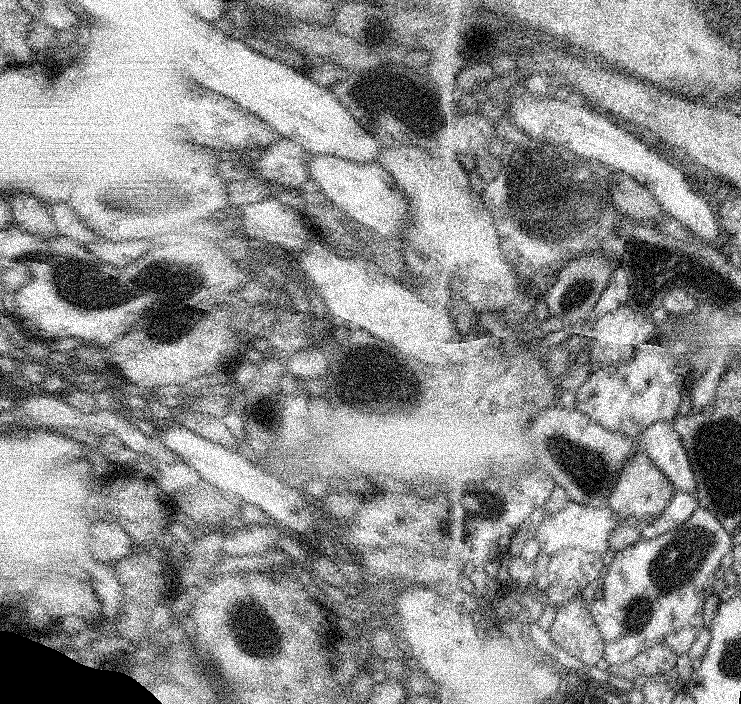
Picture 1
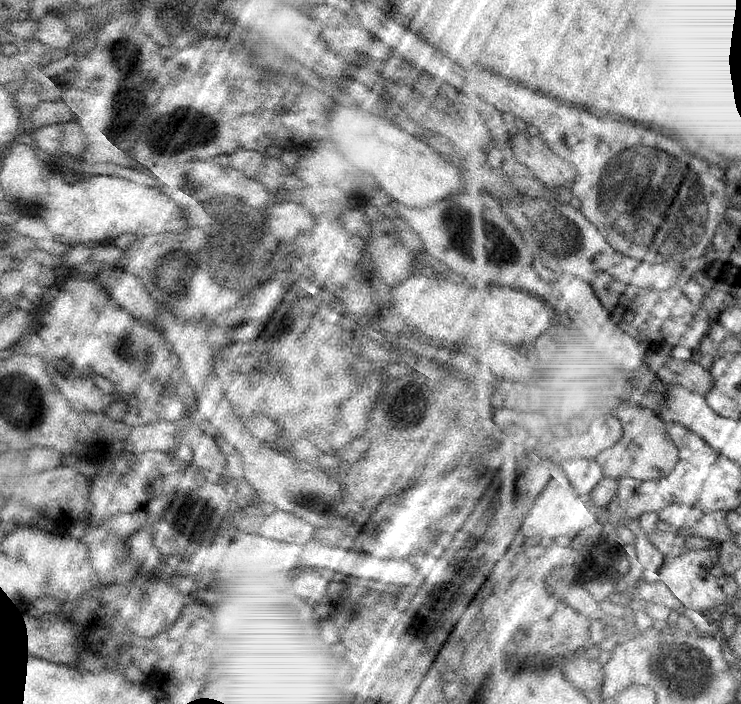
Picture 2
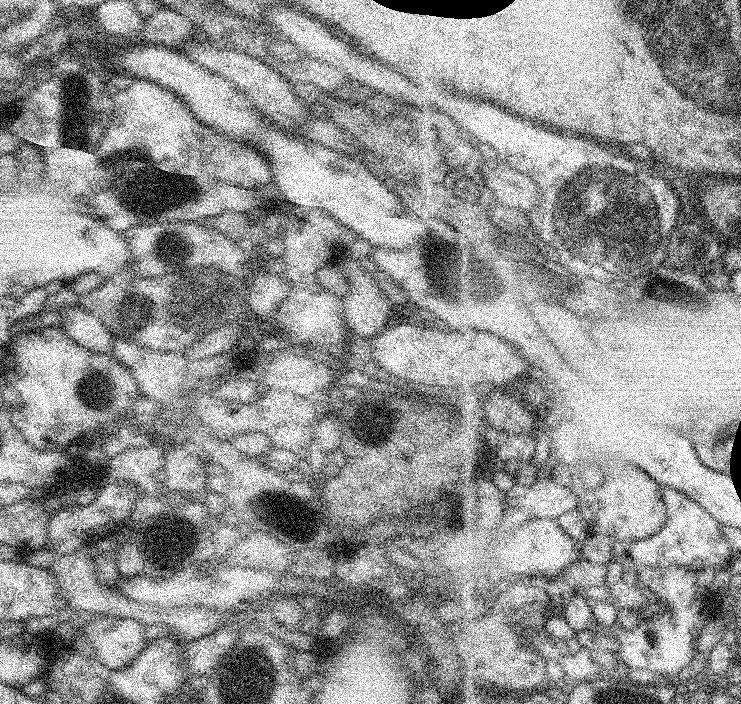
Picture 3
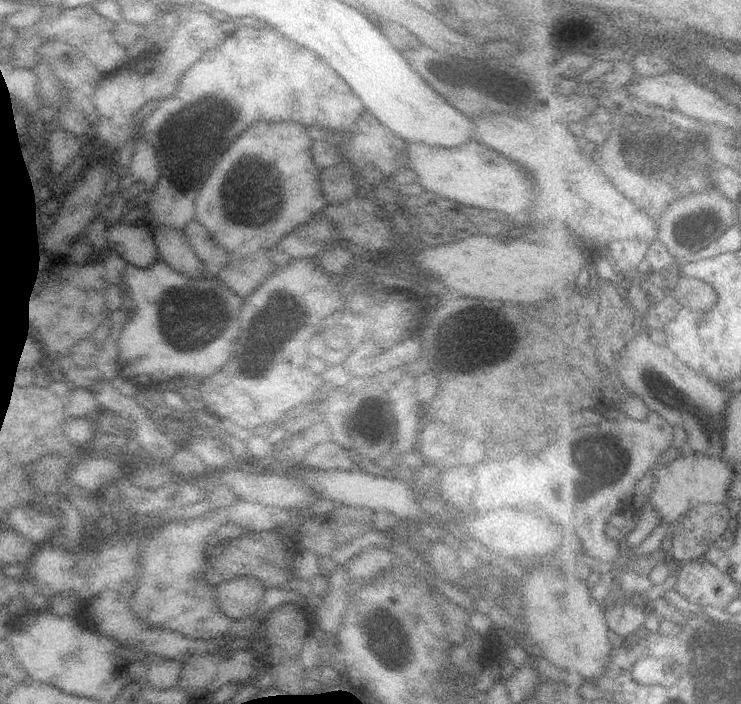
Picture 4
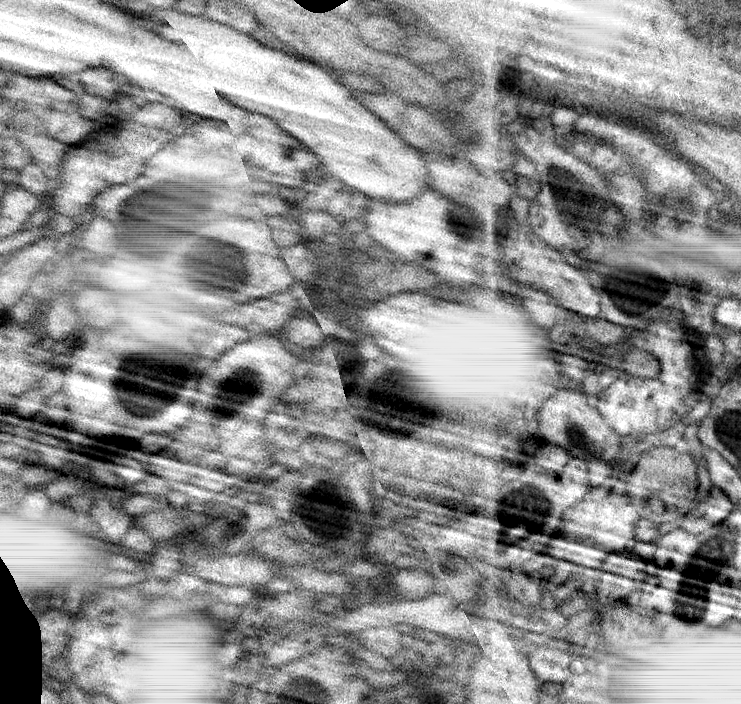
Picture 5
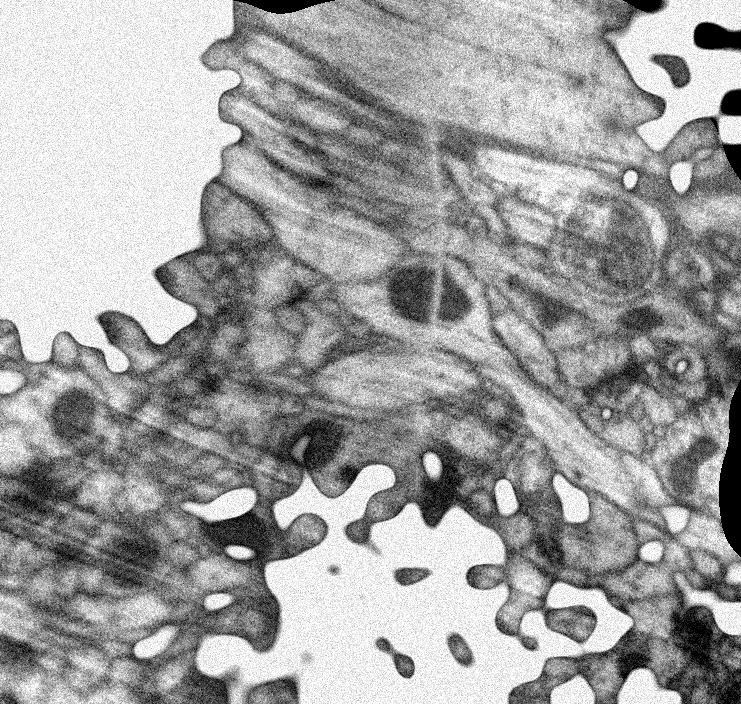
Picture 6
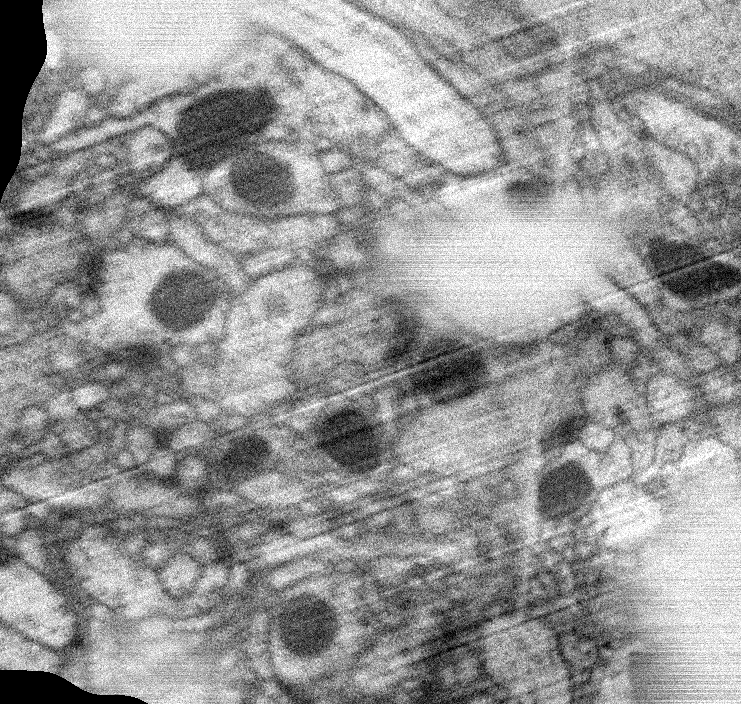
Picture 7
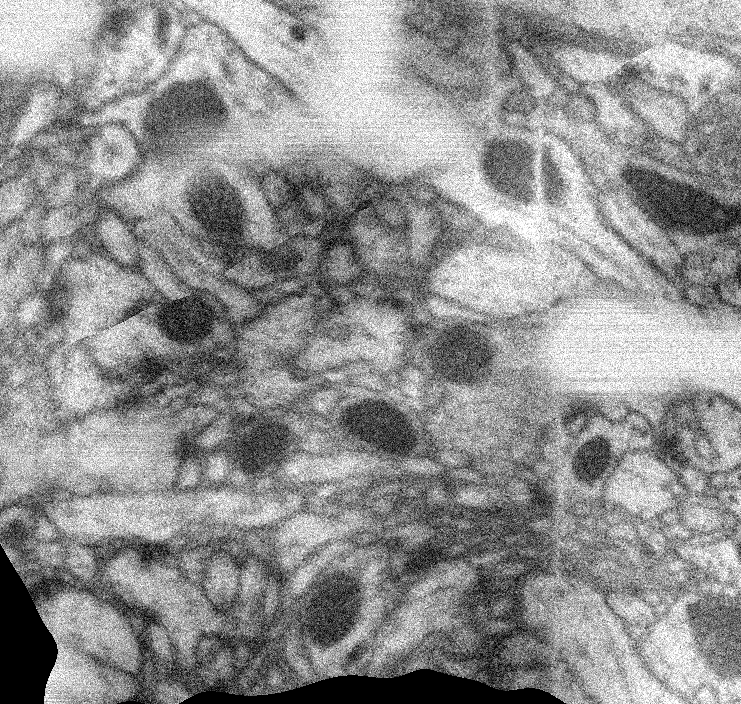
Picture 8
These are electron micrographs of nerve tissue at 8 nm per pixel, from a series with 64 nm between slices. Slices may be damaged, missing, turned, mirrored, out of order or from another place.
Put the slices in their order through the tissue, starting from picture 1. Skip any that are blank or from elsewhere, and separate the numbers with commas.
1, 4, 5, 7, 8, 6, 3, 2

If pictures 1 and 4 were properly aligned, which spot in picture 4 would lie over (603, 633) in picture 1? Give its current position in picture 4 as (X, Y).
(737, 580)

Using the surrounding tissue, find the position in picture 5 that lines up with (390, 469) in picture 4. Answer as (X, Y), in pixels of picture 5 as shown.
(340, 560)

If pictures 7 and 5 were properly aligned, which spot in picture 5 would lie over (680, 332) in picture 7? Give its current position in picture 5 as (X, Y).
(626, 343)

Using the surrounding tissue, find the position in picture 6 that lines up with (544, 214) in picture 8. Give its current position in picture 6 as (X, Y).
(436, 324)

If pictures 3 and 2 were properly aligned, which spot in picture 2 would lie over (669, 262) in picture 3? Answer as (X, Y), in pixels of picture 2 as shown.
(717, 244)

